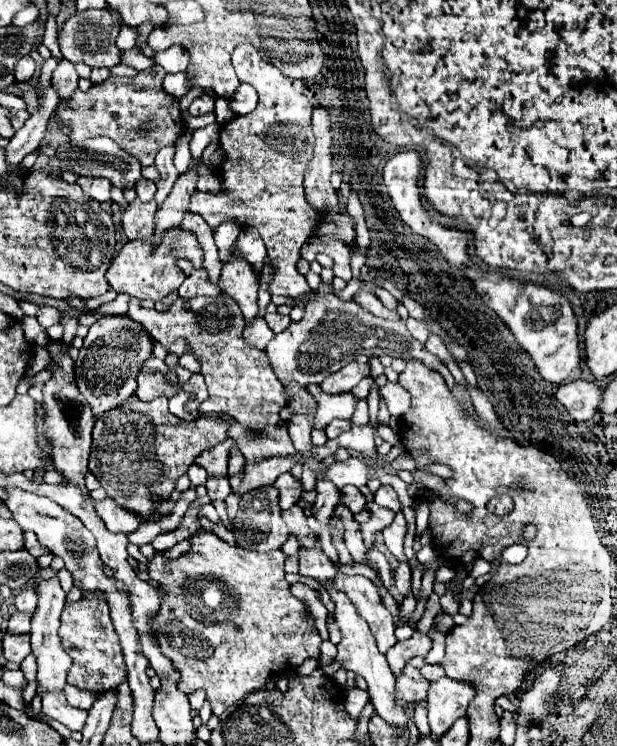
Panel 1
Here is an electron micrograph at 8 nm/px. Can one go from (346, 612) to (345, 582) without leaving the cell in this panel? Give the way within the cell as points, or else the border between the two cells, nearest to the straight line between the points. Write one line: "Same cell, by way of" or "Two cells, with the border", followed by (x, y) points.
Two cells, with the border (330, 585), (343, 591), (348, 596), (348, 599), (351, 599), (360, 617), (368, 623), (378, 649), (385, 654)

